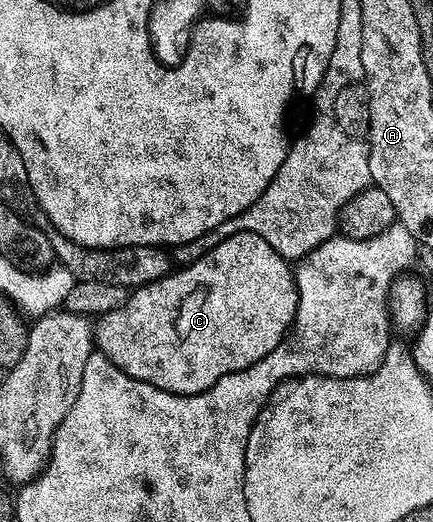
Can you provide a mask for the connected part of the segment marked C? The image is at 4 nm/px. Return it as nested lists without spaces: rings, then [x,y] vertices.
[[[245,230],[234,232],[234,236],[226,236],[226,240],[222,240],[222,244],[210,248],[210,252],[206,252],[198,260],[181,265],[181,267],[181,270],[173,269],[164,277],[154,280],[150,284],[135,287],[129,293],[128,299],[118,308],[114,308],[114,312],[106,312],[102,315],[102,320],[97,321],[94,326],[94,346],[99,353],[107,356],[119,370],[126,372],[126,376],[130,376],[134,380],[142,380],[154,388],[162,388],[162,392],[171,394],[201,394],[214,384],[218,384],[218,380],[222,380],[222,376],[230,376],[230,372],[250,368],[250,364],[258,364],[258,360],[262,360],[262,356],[266,356],[270,352],[274,352],[274,348],[278,348],[278,344],[284,339],[285,334],[292,329],[300,293],[296,287],[296,276],[289,259],[274,252],[274,248],[270,248],[270,244],[266,244],[266,240],[262,240],[262,236]]]

